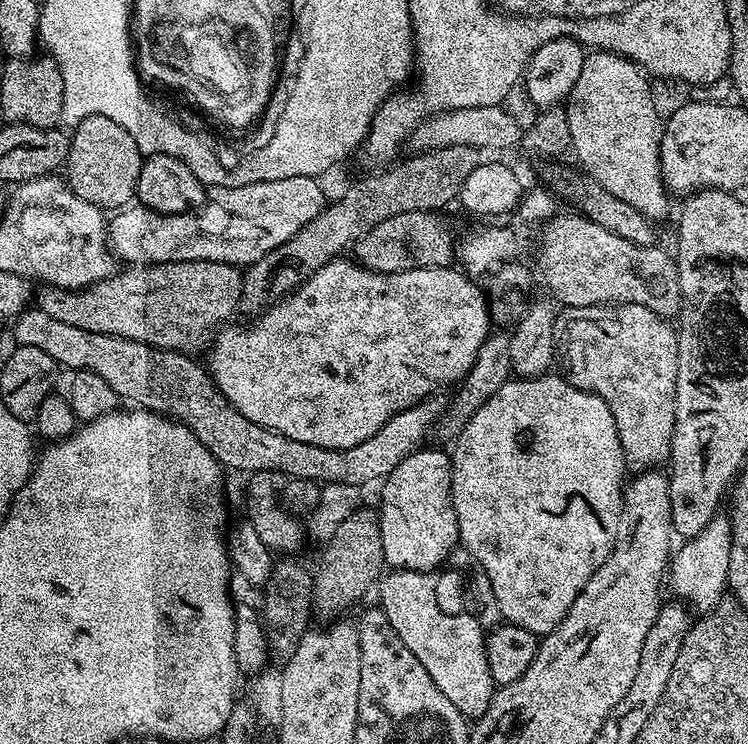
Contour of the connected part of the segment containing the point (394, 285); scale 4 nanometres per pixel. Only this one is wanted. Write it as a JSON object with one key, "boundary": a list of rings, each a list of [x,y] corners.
{"boundary":[[[337,258],[326,262],[283,300],[278,300],[267,310],[261,311],[256,318],[260,320],[254,321],[252,328],[225,326],[219,329],[207,353],[209,356],[208,360],[206,359],[206,371],[215,382],[216,389],[236,407],[238,414],[250,418],[250,422],[274,430],[286,438],[294,438],[294,442],[310,442],[310,446],[334,450],[358,446],[358,442],[366,442],[366,438],[378,434],[378,430],[382,430],[382,426],[386,426],[386,422],[390,422],[394,414],[413,408],[429,396],[437,395],[441,391],[439,388],[444,388],[447,384],[455,385],[463,381],[474,366],[478,354],[482,351],[482,342],[486,342],[493,327],[492,317],[489,315],[489,300],[485,289],[481,285],[479,288],[476,285],[479,283],[473,277],[460,270],[455,272],[454,269],[455,267],[449,266],[386,273],[364,268],[352,258]]]}

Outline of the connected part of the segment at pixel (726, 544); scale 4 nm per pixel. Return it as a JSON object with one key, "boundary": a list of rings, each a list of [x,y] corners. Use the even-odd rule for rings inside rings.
{"boundary":[[[717,514],[697,536],[685,539],[675,549],[666,573],[667,583],[672,583],[671,594],[683,601],[689,609],[707,614],[720,603],[728,588],[730,550],[732,549],[732,522],[727,515]],[[724,592],[724,593],[723,593]],[[697,608],[697,610],[696,610]]]}

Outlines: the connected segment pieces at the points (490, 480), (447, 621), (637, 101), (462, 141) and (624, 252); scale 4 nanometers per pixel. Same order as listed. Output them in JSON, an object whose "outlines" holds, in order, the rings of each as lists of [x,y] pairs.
{"outlines":[[[[552,375],[508,379],[474,413],[470,422],[466,422],[466,426],[450,448],[452,501],[454,514],[458,518],[460,544],[468,547],[469,554],[477,560],[478,568],[489,578],[503,619],[514,626],[522,626],[530,630],[537,638],[547,636],[560,625],[562,618],[566,618],[570,606],[574,606],[578,594],[583,592],[586,582],[590,582],[590,578],[602,566],[602,562],[606,562],[606,558],[612,552],[620,529],[620,505],[622,493],[626,487],[624,451],[618,442],[618,426],[614,426],[614,414],[610,414],[610,406],[606,406],[606,402],[602,402],[598,394],[578,390],[569,380],[565,380],[563,375]]],[[[392,570],[379,581],[379,608],[384,611],[394,634],[402,638],[406,650],[426,666],[426,674],[434,678],[434,686],[458,706],[465,718],[478,718],[486,714],[492,701],[494,685],[490,666],[486,662],[485,629],[474,618],[462,611],[458,614],[442,613],[433,600],[433,581],[425,573],[414,570]]],[[[589,51],[582,62],[582,74],[578,74],[578,82],[574,82],[574,90],[566,101],[566,136],[571,151],[573,148],[580,159],[579,167],[587,175],[606,186],[614,198],[630,202],[630,206],[647,220],[660,222],[668,212],[670,193],[660,173],[660,139],[664,133],[662,115],[656,109],[656,100],[648,89],[648,83],[649,77],[617,52]]],[[[472,106],[462,110],[437,112],[436,115],[422,120],[418,127],[408,137],[407,147],[412,147],[413,153],[429,152],[446,146],[470,146],[477,150],[484,148],[516,148],[521,143],[522,126],[507,112],[507,107]]],[[[557,214],[539,229],[540,272],[548,288],[561,300],[564,308],[585,308],[599,304],[637,304],[654,310],[654,314],[665,318],[676,318],[680,314],[680,291],[678,270],[671,251],[663,252],[660,246],[638,246],[626,238],[618,238],[610,230],[598,226],[587,216]]]]}

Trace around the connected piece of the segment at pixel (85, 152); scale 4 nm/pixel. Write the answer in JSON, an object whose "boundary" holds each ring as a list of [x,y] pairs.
{"boundary":[[[94,114],[90,118],[82,118],[82,122],[71,129],[66,183],[78,198],[82,198],[82,202],[90,202],[101,210],[123,210],[136,200],[138,174],[142,174],[145,159],[138,150],[138,142],[130,138],[130,130],[122,130],[118,122],[110,122],[110,118],[102,118],[102,114]]]}

